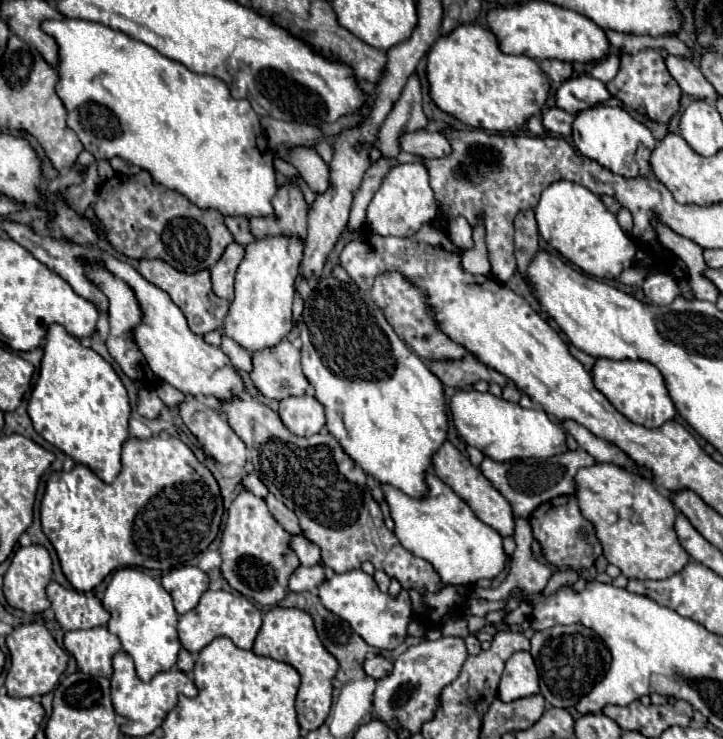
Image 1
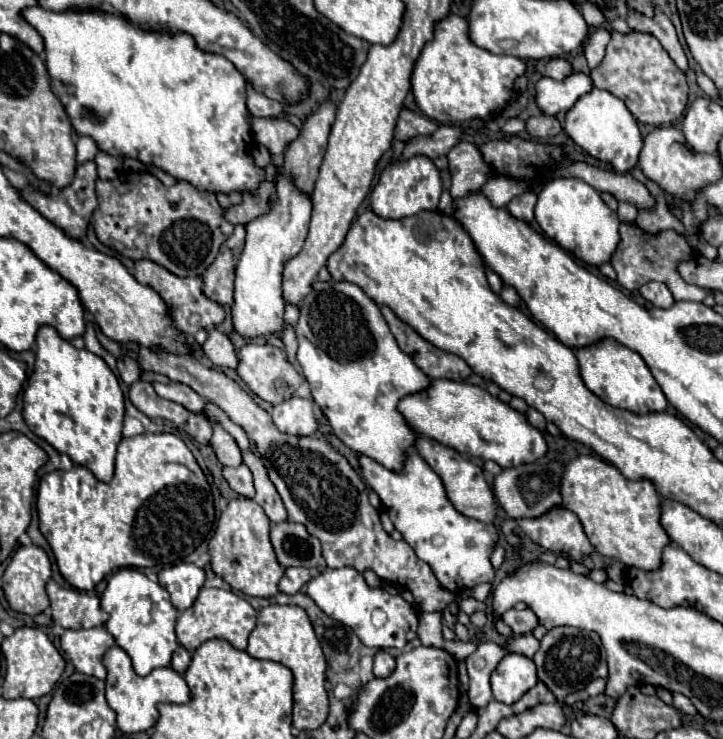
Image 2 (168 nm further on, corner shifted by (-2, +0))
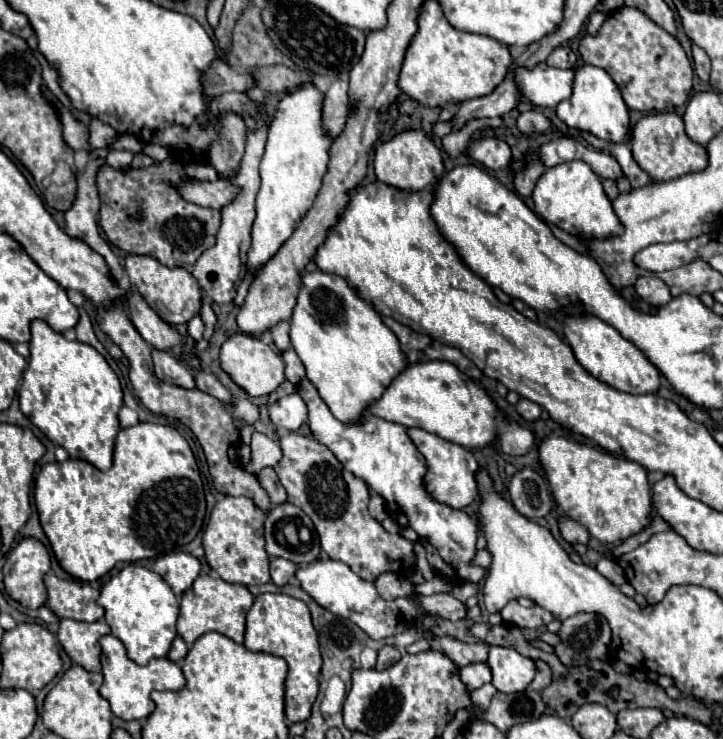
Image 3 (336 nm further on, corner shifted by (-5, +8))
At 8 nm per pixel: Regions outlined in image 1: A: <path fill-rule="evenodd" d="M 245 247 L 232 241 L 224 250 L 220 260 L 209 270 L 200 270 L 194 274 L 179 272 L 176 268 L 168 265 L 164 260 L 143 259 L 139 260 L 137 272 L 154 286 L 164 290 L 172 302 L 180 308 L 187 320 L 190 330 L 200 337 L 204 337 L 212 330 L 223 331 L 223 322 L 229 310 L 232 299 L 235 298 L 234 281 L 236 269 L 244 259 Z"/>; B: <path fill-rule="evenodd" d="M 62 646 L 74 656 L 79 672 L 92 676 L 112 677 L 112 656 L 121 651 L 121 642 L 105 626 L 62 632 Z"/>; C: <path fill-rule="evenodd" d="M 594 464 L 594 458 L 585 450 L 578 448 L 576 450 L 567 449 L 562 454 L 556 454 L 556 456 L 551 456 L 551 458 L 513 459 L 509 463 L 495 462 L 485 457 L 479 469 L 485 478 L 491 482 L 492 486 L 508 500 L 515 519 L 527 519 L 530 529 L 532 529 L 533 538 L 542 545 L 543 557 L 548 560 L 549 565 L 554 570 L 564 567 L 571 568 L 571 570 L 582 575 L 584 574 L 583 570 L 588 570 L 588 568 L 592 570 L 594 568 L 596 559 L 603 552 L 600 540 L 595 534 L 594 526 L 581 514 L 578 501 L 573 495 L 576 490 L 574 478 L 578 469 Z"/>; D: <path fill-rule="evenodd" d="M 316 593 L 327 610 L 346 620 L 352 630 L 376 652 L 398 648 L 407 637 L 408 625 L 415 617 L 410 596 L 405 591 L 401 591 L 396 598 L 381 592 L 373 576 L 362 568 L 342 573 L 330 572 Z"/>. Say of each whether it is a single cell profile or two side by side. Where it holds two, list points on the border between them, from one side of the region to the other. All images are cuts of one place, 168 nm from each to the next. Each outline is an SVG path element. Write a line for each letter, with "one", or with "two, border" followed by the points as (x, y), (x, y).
A: two, border (209, 270), (211, 289), (219, 297), (226, 299), (230, 303)
B: one
C: two, border (572, 495), (558, 495), (548, 499), (526, 518)
D: one

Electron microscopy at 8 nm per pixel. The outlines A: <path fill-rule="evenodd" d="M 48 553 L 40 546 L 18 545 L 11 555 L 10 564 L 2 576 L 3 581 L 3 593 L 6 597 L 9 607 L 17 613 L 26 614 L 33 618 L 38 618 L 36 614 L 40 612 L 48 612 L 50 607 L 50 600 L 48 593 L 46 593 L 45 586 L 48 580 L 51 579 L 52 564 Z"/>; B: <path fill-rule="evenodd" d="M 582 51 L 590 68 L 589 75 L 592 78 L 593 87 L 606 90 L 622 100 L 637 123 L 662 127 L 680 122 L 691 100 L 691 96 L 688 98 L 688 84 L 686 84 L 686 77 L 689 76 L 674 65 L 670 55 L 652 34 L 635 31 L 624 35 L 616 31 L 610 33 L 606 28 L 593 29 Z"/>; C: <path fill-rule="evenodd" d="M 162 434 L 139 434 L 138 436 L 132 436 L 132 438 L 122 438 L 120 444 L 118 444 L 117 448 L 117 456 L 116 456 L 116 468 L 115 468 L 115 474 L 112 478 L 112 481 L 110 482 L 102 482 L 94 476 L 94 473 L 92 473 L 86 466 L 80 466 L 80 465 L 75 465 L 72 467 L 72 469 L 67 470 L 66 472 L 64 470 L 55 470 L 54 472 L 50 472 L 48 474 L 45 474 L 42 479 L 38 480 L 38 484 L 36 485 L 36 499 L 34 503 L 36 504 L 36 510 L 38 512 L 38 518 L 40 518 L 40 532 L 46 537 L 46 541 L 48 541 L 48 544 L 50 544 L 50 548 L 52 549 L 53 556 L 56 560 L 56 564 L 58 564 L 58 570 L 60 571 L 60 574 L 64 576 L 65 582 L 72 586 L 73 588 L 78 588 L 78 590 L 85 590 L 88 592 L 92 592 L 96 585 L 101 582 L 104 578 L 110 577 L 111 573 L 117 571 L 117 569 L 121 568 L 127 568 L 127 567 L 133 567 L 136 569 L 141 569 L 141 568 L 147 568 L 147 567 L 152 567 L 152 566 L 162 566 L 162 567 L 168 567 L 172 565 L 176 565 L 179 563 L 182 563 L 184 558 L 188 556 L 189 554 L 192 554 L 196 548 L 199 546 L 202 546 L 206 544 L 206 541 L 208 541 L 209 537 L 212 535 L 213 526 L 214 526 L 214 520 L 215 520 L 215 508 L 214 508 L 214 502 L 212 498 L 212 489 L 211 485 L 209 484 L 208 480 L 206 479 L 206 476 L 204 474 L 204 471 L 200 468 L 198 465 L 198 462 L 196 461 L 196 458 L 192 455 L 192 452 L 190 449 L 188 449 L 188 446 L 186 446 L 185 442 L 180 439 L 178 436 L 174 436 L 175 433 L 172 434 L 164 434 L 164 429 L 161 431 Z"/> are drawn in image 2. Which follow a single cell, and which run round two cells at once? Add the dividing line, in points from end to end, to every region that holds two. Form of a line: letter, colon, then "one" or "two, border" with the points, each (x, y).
A: one
B: two, border (611, 33), (602, 61), (590, 71)
C: one

